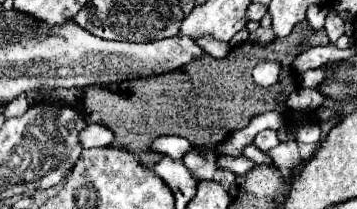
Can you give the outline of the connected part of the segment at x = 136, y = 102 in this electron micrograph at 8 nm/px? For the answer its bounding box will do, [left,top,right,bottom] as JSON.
[36,21,329,167]

